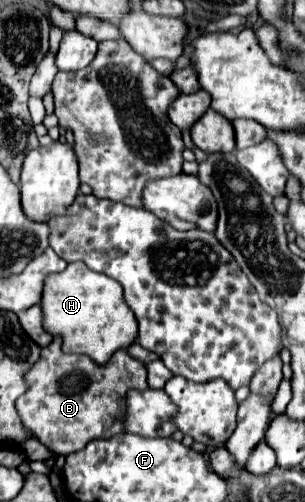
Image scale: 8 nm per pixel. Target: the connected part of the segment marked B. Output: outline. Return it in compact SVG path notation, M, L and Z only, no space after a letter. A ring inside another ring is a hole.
M54 338L46 348L40 352L40 360L26 372L28 392L16 400L16 410L26 428L34 432L34 436L52 452L56 454L72 454L84 448L90 440L96 438L110 438L122 432L124 424L124 396L128 396L130 388L148 388L146 384L146 368L140 360L128 356L124 350L118 350L112 360L104 366L92 362L88 356L82 354L64 354L60 350L62 340Z

